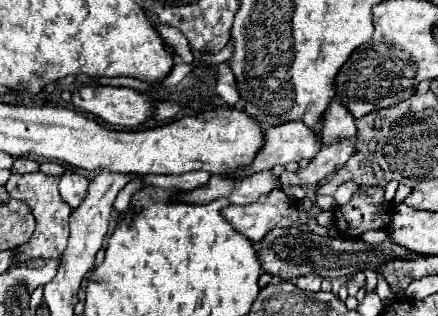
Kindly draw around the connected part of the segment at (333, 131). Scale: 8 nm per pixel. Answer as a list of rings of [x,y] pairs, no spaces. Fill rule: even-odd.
[[[337,99],[331,101],[323,119],[325,119],[323,129],[321,129],[321,141],[323,143],[337,141],[337,137],[353,137],[357,133],[353,115]]]

